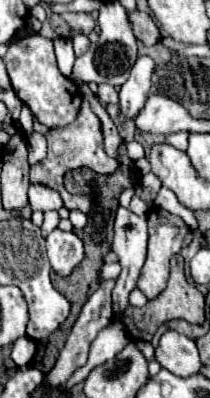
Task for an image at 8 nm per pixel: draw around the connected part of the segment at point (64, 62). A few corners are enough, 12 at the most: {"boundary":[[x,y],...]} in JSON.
{"boundary":[[54,39],[59,70],[70,77],[76,59],[70,39]]}

